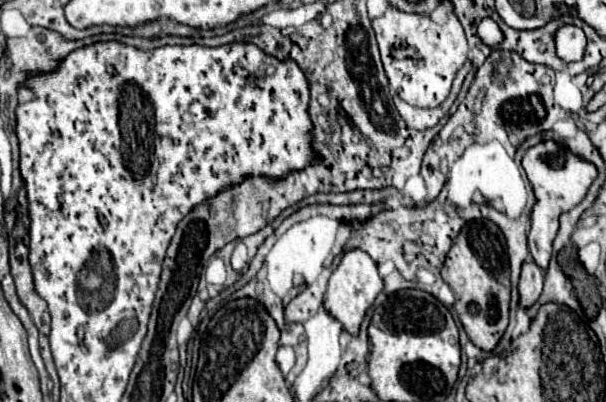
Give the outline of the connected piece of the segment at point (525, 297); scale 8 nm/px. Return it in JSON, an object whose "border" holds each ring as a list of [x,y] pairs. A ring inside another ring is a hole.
{"border":[[[534,262],[524,264],[522,274],[520,274],[520,284],[518,284],[520,306],[530,308],[538,300],[542,292],[542,284],[544,284],[544,272]]]}

